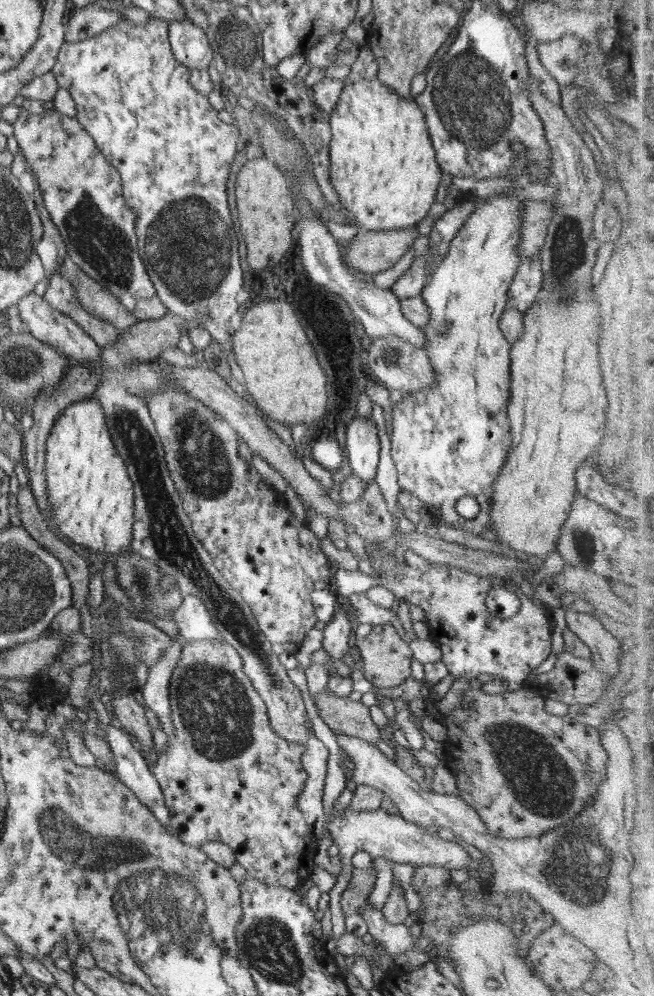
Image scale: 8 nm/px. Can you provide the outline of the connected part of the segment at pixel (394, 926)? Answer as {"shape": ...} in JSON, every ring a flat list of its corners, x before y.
{"shape":[[364,902,363,911,360,914,367,925,367,933,373,942,383,945,383,948,392,956,392,960,405,950,415,950,416,940,413,939,408,928,400,922,387,922,382,912,375,910]]}

